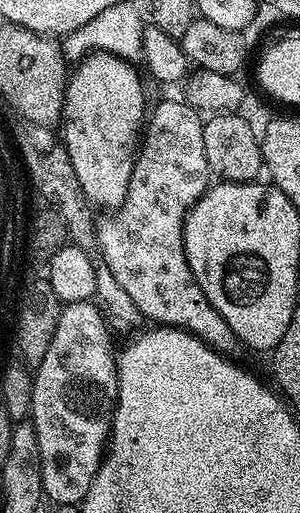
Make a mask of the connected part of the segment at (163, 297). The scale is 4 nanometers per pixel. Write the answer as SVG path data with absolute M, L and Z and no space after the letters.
M183 100L163 102L152 114L150 111L135 155L133 172L129 176L129 192L122 206L114 212L104 213L107 215L96 221L95 231L99 241L98 253L105 260L105 264L109 264L109 272L113 272L117 284L121 284L121 288L125 288L125 292L133 296L133 304L137 304L144 319L155 324L177 326L181 330L187 330L220 354L231 356L234 355L235 349L240 349L241 343L235 337L233 328L225 324L221 312L217 312L217 308L209 304L205 292L201 292L189 268L183 243L183 222L187 213L190 212L191 205L207 191L209 185L203 123L200 111Z

